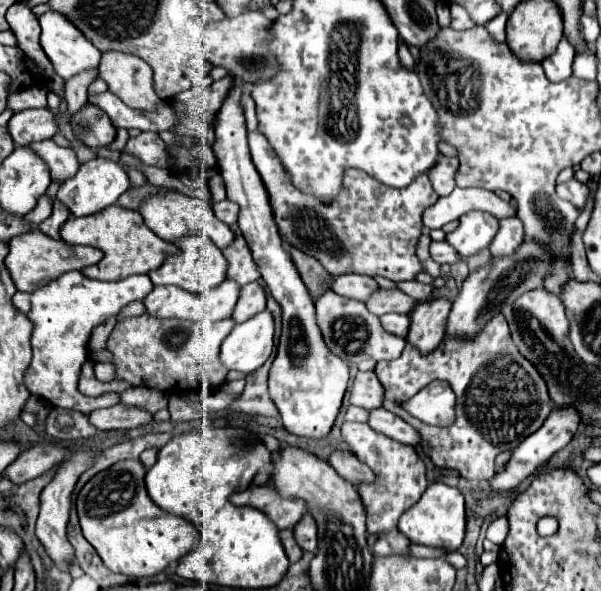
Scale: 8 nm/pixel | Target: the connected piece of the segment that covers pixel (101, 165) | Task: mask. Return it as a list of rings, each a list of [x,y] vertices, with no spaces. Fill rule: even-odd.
[[[94,158],[86,164],[82,164],[80,170],[76,172],[76,176],[72,176],[70,180],[66,180],[60,186],[58,200],[70,208],[72,216],[90,216],[90,214],[104,210],[106,206],[116,204],[116,200],[120,198],[120,194],[124,194],[128,190],[128,186],[130,186],[128,174],[118,162],[108,160],[108,158]]]

